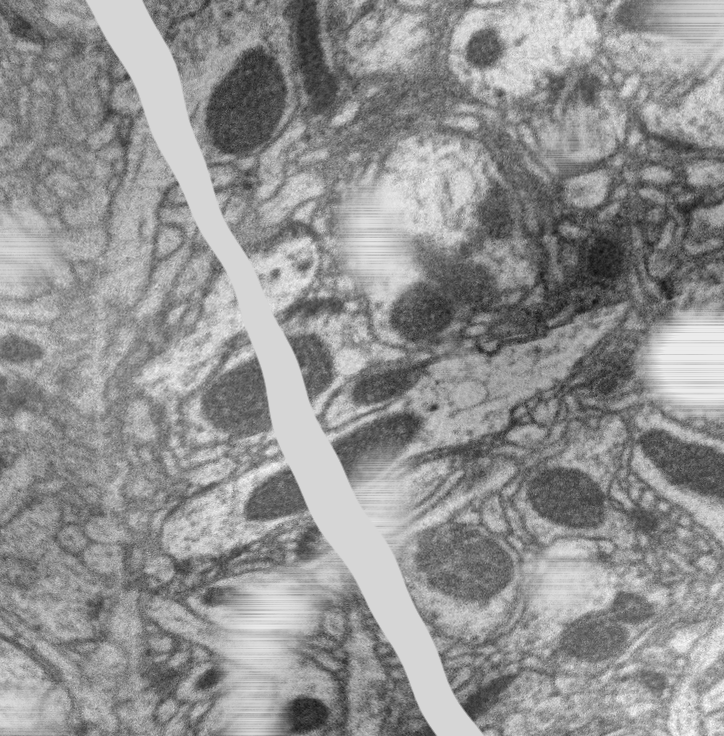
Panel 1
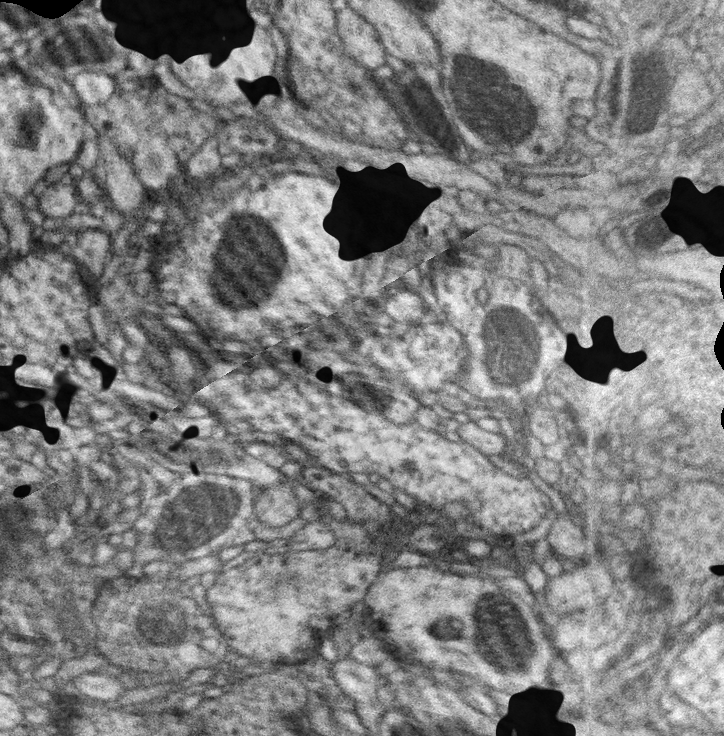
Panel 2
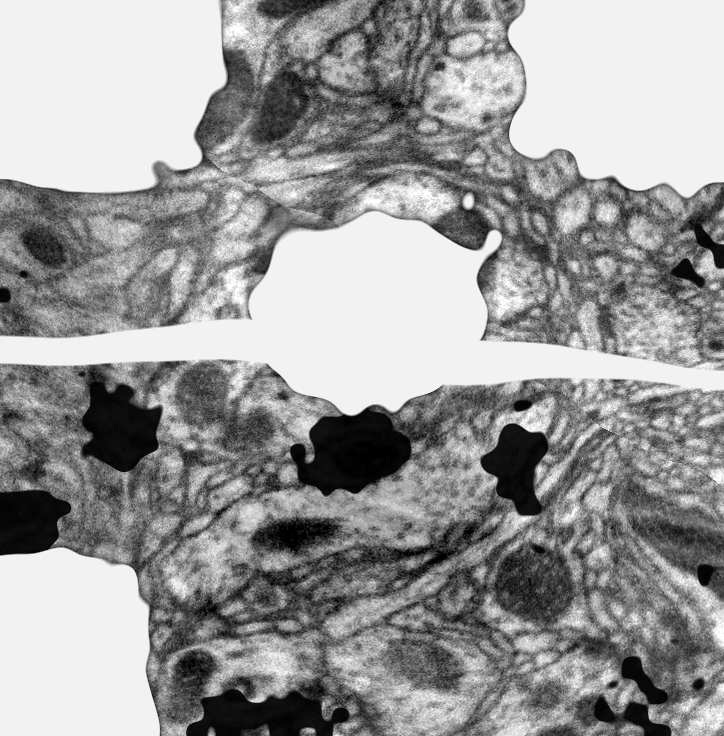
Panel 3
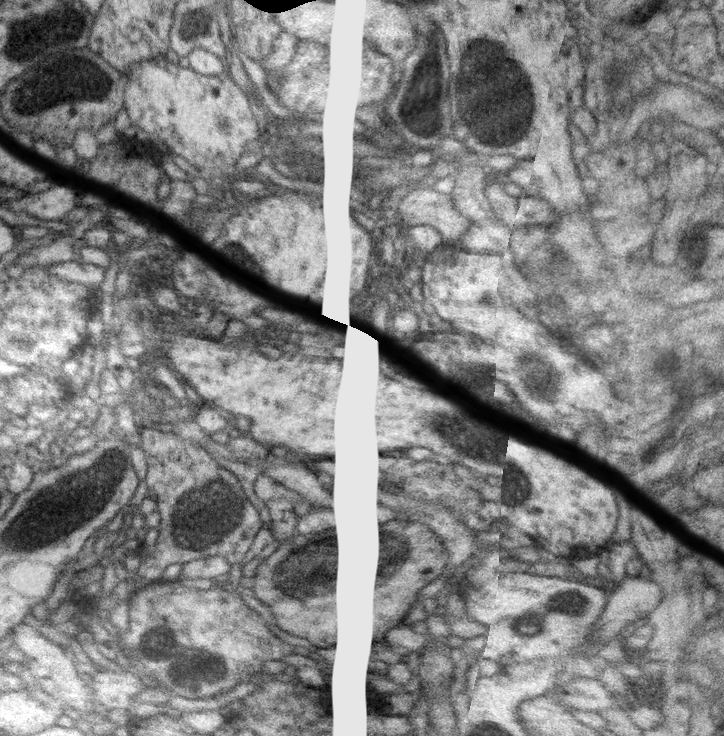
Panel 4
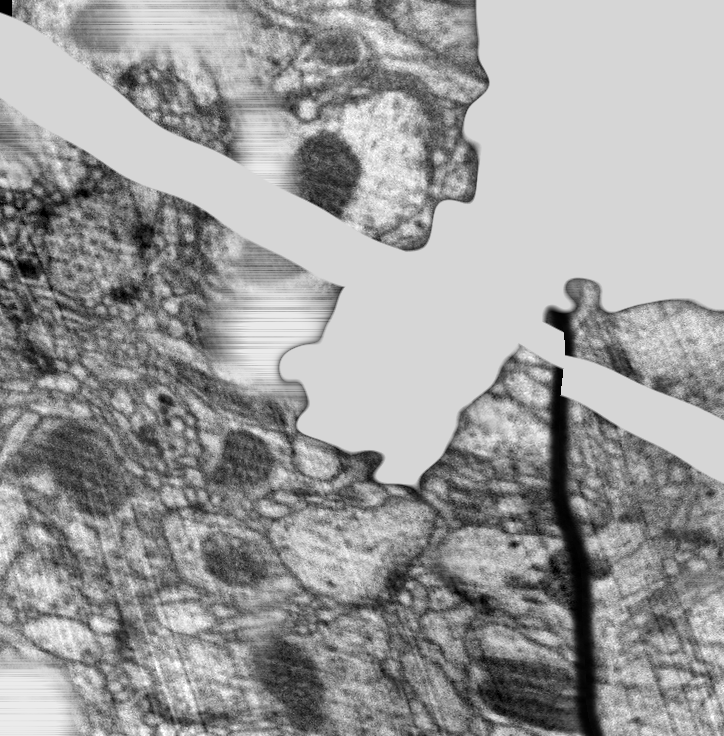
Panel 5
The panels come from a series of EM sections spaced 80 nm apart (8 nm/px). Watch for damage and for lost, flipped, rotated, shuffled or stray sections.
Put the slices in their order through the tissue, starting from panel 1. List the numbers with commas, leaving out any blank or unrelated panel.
1, 4, 3, 2, 5

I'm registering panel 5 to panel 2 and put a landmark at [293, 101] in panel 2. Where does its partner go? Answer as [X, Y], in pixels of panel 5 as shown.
[390, 16]

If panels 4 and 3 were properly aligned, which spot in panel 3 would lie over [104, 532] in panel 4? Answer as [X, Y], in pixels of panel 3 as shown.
[644, 574]

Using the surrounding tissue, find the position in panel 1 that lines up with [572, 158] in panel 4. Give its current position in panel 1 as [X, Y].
[130, 159]

